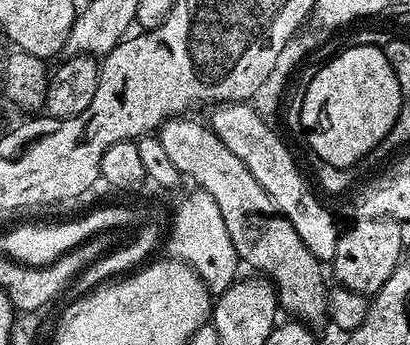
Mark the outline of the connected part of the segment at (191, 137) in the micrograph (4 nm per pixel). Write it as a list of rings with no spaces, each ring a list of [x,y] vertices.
[[[189,116],[169,118],[159,128],[159,137],[171,164],[175,164],[188,181],[190,178],[196,189],[207,192],[207,196],[219,204],[219,213],[223,215],[223,224],[227,224],[227,236],[231,236],[231,244],[235,244],[238,259],[253,269],[250,271],[273,283],[280,309],[306,324],[324,319],[327,285],[321,275],[323,263],[303,244],[303,240],[299,240],[295,228],[291,228],[288,220],[277,211],[239,156],[235,156],[235,152],[231,152],[231,148],[227,148],[206,123],[204,126],[191,119]]]

